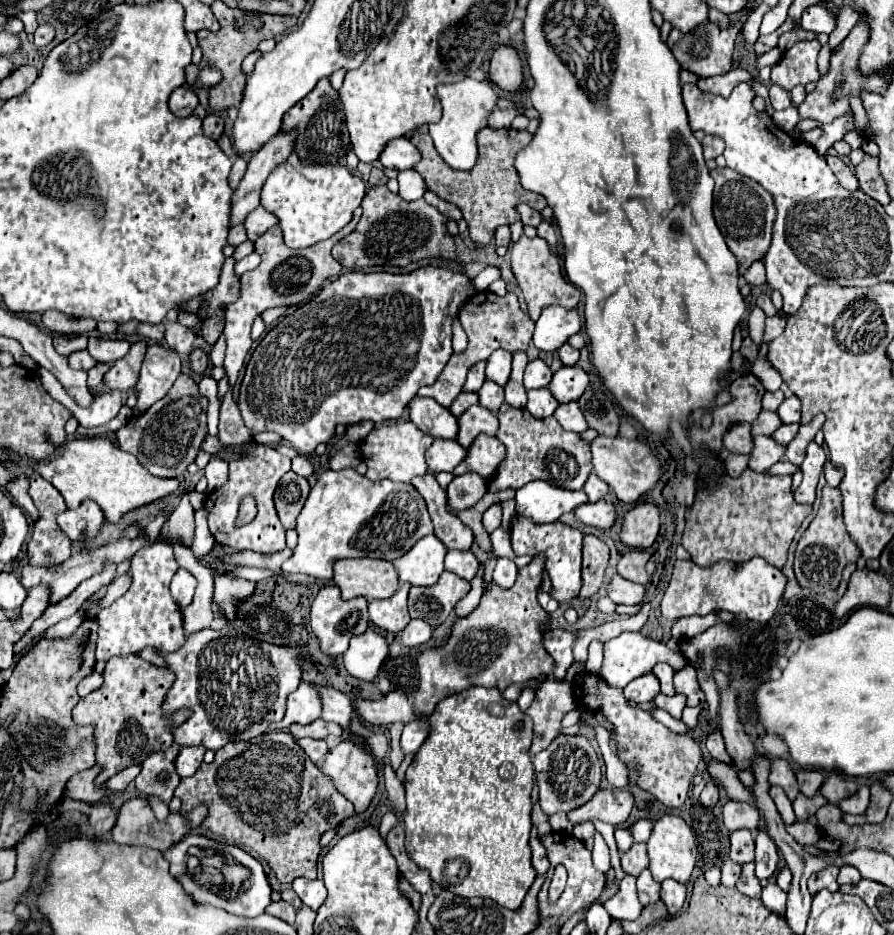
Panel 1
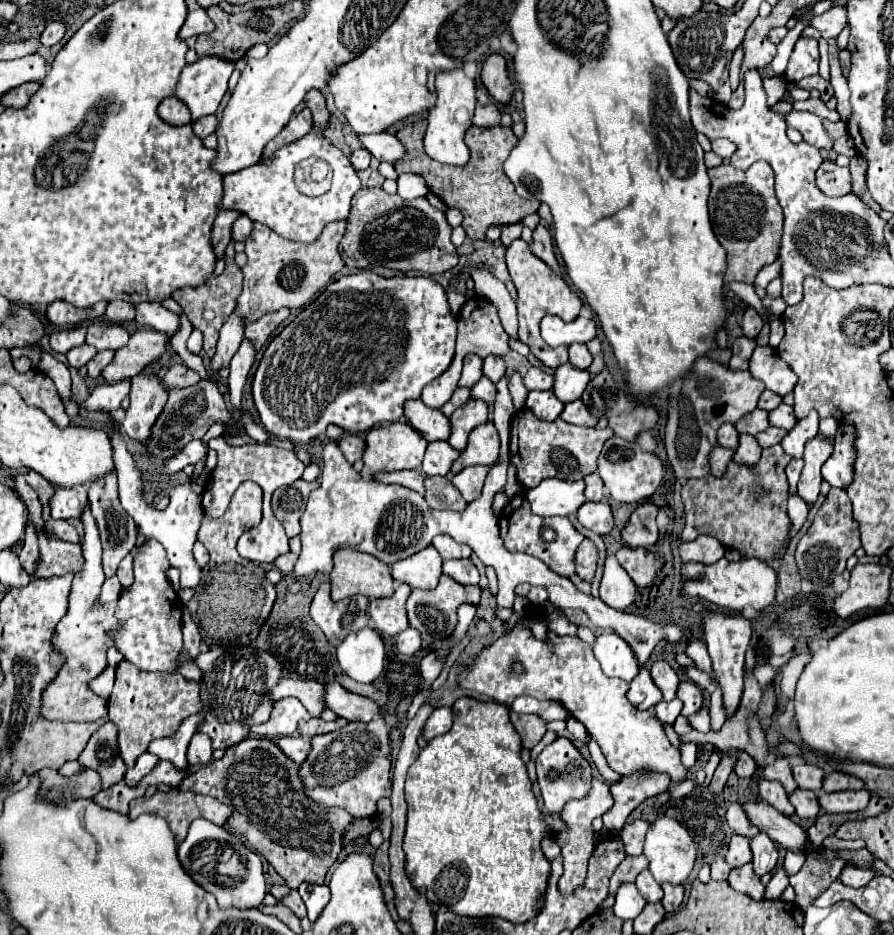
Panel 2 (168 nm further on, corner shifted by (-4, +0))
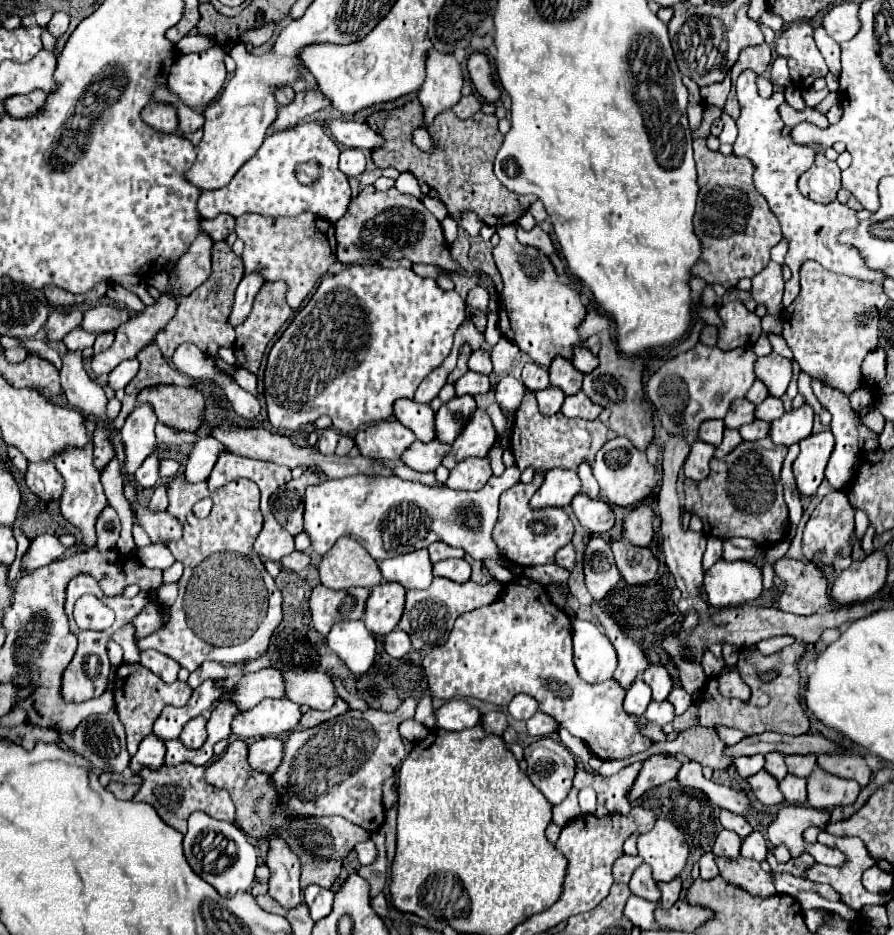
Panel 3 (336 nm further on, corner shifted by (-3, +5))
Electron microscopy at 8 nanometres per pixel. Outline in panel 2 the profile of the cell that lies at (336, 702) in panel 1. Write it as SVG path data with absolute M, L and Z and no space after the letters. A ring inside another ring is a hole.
M280 677L280 681L270 691L270 699L278 701L284 697L296 697L312 713L312 717L318 717L324 711L322 709L322 683L318 681Z

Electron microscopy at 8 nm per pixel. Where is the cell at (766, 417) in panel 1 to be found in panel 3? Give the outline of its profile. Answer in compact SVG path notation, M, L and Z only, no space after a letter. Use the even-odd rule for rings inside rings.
M737 400L731 404L729 414L725 416L725 426L727 428L741 428L743 424L751 424L755 420L755 404L749 400Z

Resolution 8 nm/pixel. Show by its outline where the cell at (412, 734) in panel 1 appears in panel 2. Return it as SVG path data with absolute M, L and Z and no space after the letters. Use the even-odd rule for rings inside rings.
M438 707L438 709L434 709L434 713L426 721L424 737L430 741L430 739L434 739L438 735L448 733L450 727L452 727L452 719L454 719L454 713L452 713L450 707Z

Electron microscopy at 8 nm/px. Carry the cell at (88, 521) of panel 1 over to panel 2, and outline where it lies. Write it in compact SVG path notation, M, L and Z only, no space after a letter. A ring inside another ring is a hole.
M82 485L74 487L56 487L50 497L50 515L52 519L78 519L82 505L88 503L88 493Z

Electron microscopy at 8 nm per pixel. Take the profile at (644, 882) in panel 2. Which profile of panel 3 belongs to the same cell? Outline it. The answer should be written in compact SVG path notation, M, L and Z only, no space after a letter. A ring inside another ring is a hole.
M641 864L635 872L633 872L633 878L629 882L629 888L635 896L641 896L649 902L659 902L659 888L657 888L657 882L653 880L653 874L649 872L649 866L647 864Z

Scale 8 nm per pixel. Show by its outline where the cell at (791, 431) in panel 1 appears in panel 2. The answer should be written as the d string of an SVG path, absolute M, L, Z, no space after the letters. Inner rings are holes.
M770 427L770 429L762 431L762 433L758 433L758 435L756 435L756 441L758 441L762 447L770 447L770 445L780 443L780 439L782 439L784 435L786 435L784 429L780 429L780 427Z

